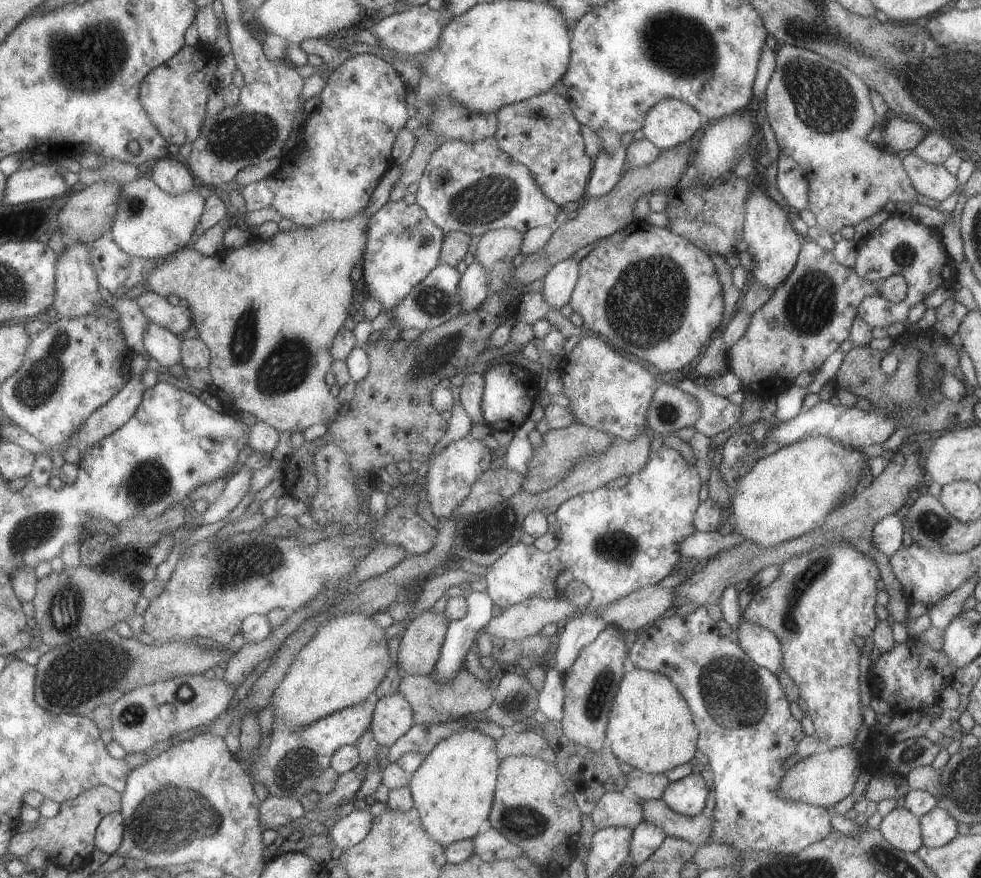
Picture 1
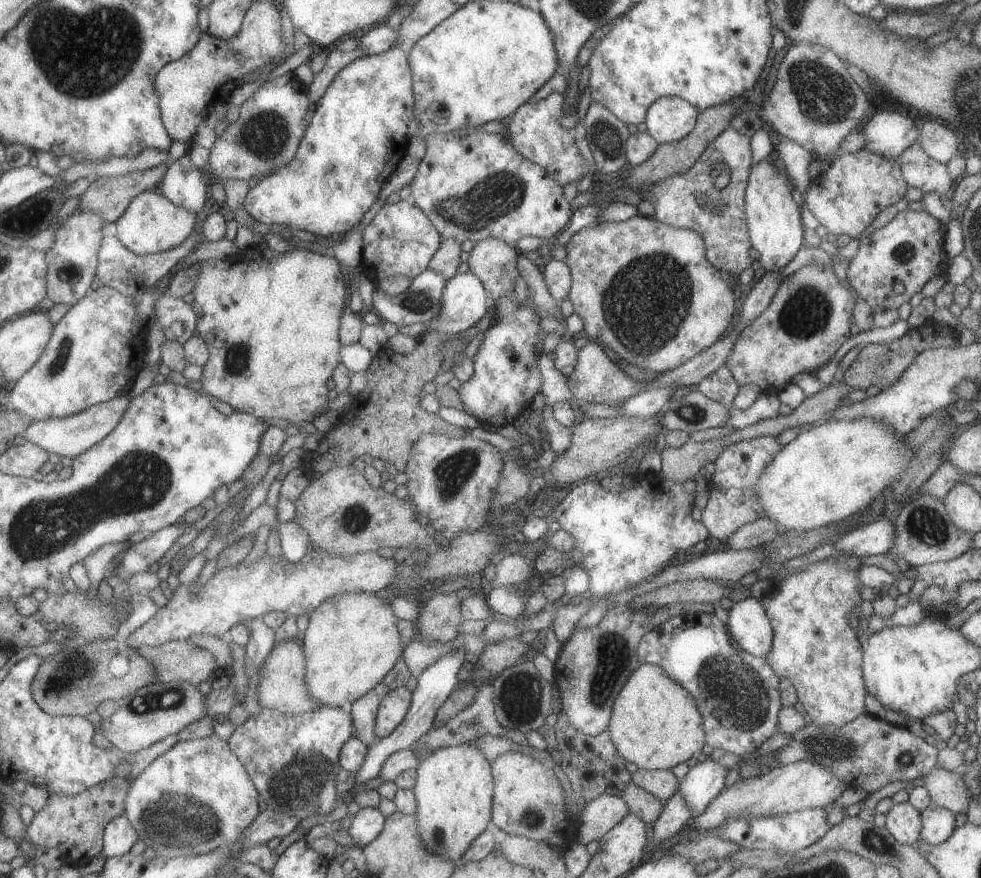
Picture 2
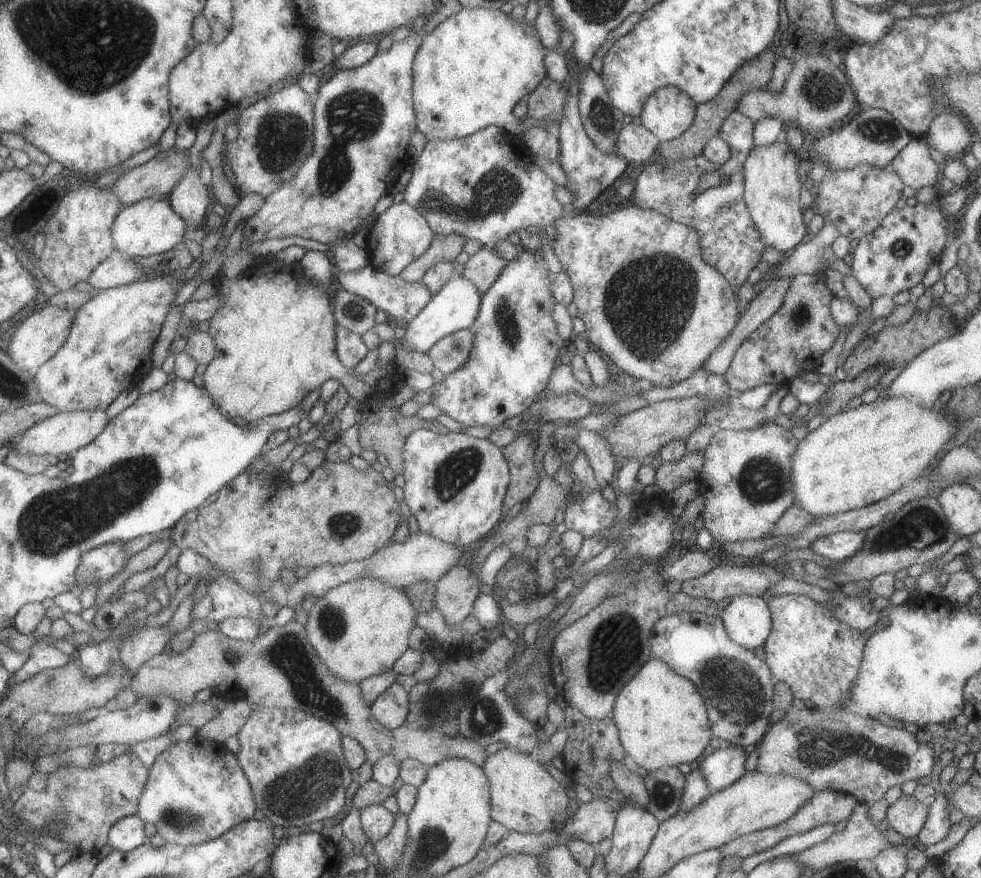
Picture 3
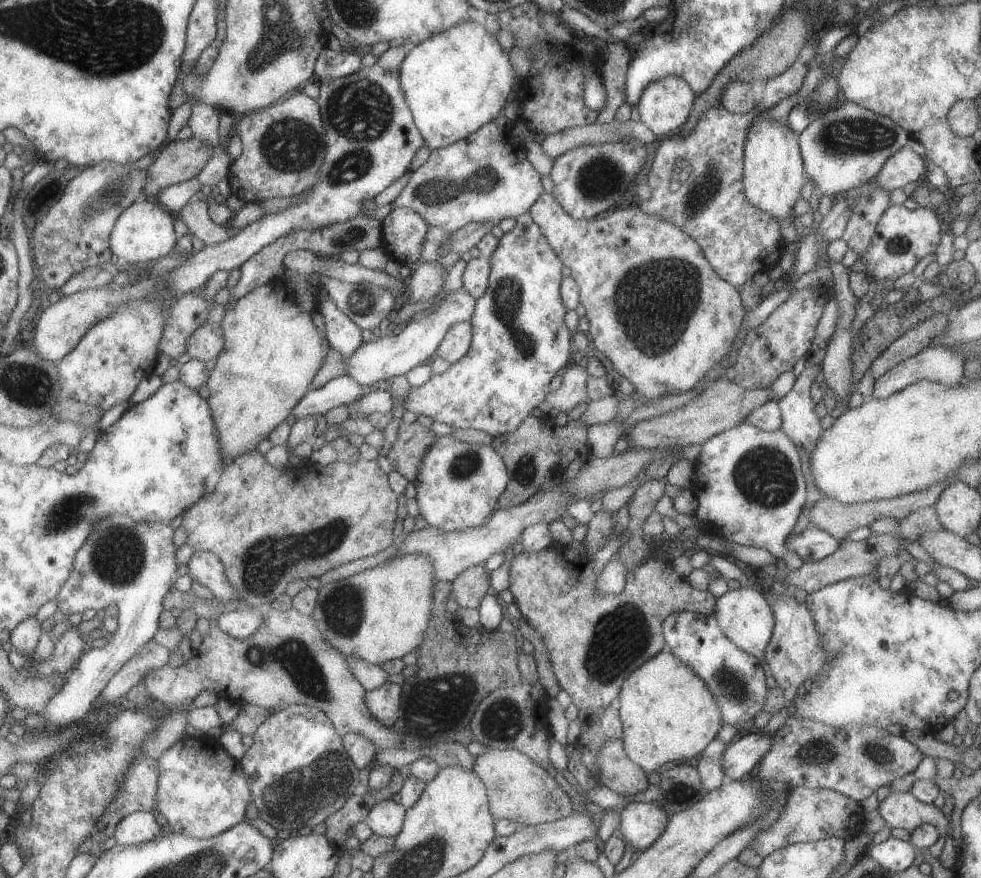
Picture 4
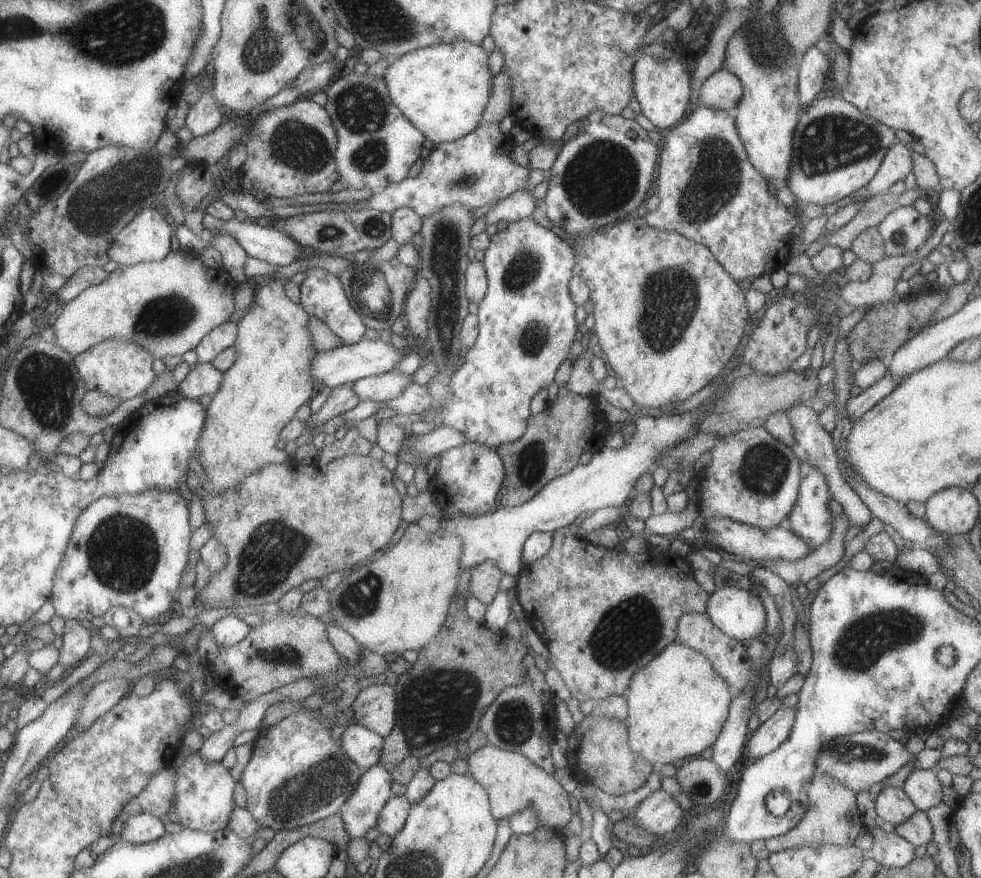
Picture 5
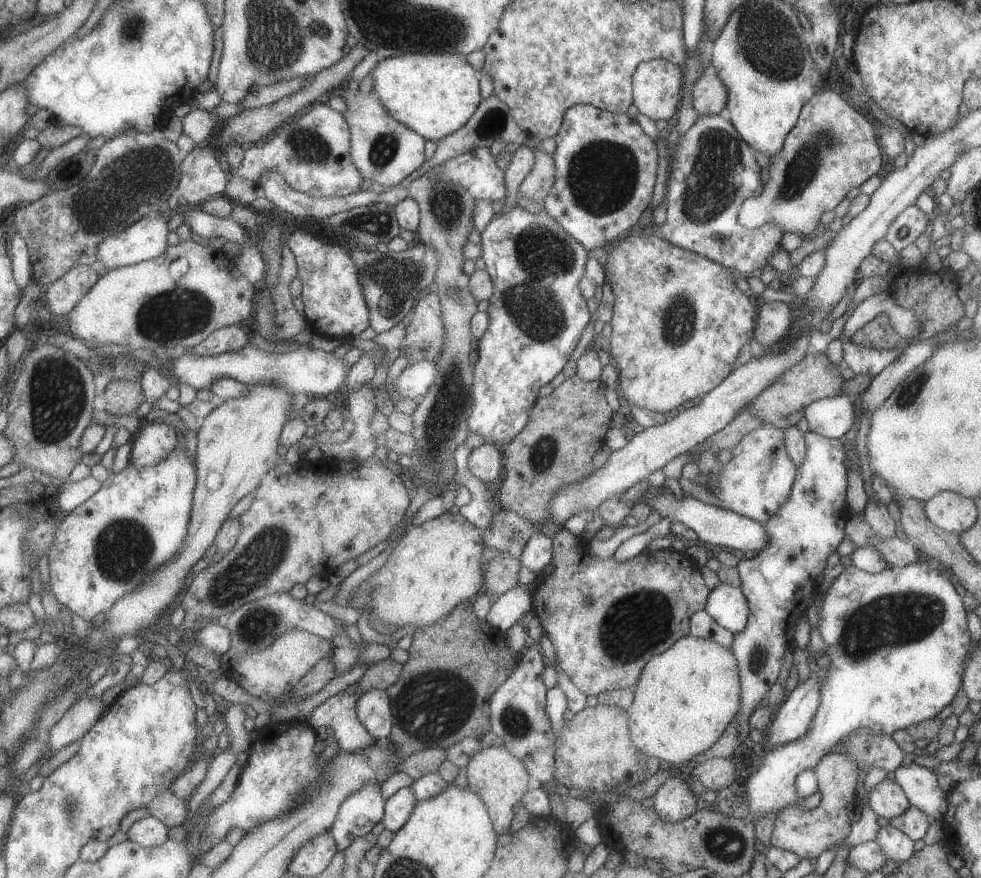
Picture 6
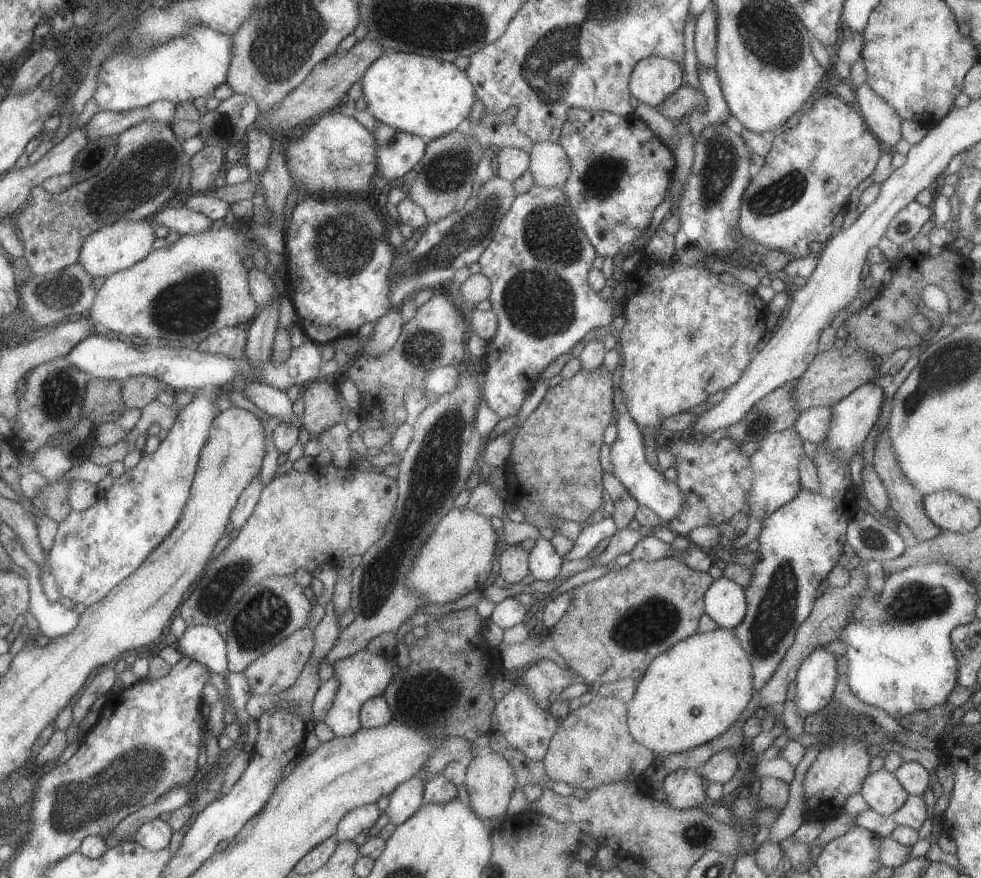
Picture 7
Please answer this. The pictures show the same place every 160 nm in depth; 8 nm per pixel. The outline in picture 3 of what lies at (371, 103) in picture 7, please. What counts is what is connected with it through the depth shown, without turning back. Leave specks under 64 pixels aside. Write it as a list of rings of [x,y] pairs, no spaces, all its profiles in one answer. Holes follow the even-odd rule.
[[[462,8],[458,13],[443,18],[443,21],[437,23],[437,26],[434,26],[431,32],[428,32],[423,36],[412,60],[412,107],[414,108],[416,130],[421,132],[426,141],[431,139],[447,140],[460,139],[477,132],[478,129],[485,128],[487,125],[495,125],[506,130],[508,133],[517,135],[521,138],[526,130],[525,128],[520,128],[521,121],[520,119],[513,117],[511,109],[518,100],[523,98],[523,96],[526,96],[527,93],[535,90],[539,81],[543,80],[543,77],[546,76],[546,70],[542,61],[544,52],[545,50],[540,43],[538,34],[532,25],[527,25],[524,20],[515,23],[509,18],[509,14],[503,14],[499,10],[492,11],[489,9]]]

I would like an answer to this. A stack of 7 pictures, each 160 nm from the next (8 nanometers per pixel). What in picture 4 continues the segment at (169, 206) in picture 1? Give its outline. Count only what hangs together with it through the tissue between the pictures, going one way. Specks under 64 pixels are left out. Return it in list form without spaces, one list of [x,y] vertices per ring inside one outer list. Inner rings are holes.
[[[151,198],[124,208],[117,218],[116,224],[112,228],[111,238],[108,240],[115,265],[149,265],[160,259],[161,256],[171,255],[176,242],[173,233],[174,216],[163,205]]]

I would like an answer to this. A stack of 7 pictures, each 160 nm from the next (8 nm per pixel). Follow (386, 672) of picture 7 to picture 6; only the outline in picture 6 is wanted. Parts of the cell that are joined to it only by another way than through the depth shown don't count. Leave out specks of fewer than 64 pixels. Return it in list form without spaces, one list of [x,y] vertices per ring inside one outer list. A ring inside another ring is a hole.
[[[353,683],[319,704],[304,722],[315,730],[320,726],[331,728],[337,745],[345,752],[365,750],[376,740],[361,726],[355,714],[355,702],[361,694]]]

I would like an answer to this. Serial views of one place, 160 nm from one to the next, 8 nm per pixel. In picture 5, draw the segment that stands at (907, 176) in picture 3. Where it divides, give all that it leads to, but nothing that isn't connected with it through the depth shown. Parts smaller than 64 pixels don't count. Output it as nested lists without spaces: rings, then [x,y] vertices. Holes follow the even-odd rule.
[[[900,141],[891,143],[885,151],[879,170],[859,193],[859,200],[863,201],[874,194],[887,191],[897,180],[903,180],[904,176],[911,171],[912,160],[909,145]]]

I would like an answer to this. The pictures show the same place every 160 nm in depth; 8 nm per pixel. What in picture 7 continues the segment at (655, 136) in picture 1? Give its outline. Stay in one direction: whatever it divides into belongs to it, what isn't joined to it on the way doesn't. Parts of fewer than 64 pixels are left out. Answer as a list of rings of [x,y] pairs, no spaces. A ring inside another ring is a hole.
[[[649,55],[633,65],[628,89],[638,102],[655,107],[685,83],[682,66],[665,57]]]

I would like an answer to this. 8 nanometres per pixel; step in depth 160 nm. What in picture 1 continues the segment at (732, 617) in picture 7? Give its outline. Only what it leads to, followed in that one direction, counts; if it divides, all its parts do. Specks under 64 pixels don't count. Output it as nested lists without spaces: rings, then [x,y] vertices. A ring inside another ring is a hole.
[[[741,619],[735,628],[734,640],[759,668],[765,668],[771,674],[781,670],[781,644],[767,628]]]

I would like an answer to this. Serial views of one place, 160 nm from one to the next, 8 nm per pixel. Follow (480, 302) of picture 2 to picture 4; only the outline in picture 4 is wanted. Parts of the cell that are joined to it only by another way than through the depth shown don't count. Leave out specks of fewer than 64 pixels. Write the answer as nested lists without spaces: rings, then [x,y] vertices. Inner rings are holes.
[[[459,290],[447,294],[446,299],[431,313],[421,319],[406,322],[403,330],[397,335],[382,334],[370,341],[362,343],[352,355],[342,358],[346,374],[361,386],[373,385],[377,380],[404,375],[418,364],[435,357],[435,352],[446,330],[454,323],[469,321],[474,309],[474,298],[465,291]]]

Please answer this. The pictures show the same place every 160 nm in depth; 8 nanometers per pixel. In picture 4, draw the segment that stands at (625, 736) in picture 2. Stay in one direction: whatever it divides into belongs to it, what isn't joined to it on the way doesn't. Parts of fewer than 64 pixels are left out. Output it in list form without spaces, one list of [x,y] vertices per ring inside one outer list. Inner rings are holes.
[[[666,649],[629,673],[618,700],[625,754],[647,774],[659,772],[665,762],[697,758],[722,725],[720,708],[705,682]]]

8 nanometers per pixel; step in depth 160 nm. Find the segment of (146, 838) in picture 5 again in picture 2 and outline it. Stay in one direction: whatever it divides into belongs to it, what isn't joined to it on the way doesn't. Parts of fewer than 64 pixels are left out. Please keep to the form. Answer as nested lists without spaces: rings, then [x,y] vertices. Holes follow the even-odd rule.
[[[124,815],[117,816],[105,824],[102,835],[101,854],[105,857],[122,856],[135,845],[137,834]]]

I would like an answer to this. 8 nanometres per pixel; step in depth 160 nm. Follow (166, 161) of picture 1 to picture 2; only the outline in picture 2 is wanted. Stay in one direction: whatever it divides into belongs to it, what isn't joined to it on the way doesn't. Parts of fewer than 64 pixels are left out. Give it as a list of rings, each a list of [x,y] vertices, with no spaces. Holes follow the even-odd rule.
[[[186,154],[178,160],[171,160],[157,187],[162,196],[175,206],[185,208],[195,215],[209,198],[208,178],[204,171],[197,169]]]

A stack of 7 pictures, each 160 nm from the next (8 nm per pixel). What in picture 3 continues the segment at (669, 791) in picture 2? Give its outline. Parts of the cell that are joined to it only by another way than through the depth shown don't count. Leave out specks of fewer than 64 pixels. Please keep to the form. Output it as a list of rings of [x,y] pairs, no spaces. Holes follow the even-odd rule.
[[[677,767],[647,771],[642,779],[649,800],[645,809],[649,810],[657,820],[671,818],[679,812],[684,774]]]

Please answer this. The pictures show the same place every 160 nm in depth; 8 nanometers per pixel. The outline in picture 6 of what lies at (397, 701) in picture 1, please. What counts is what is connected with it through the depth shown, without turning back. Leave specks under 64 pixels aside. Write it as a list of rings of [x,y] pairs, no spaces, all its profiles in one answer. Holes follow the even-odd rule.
[[[371,688],[362,693],[355,702],[355,714],[373,739],[379,742],[388,739],[393,724],[391,704],[385,689]]]

